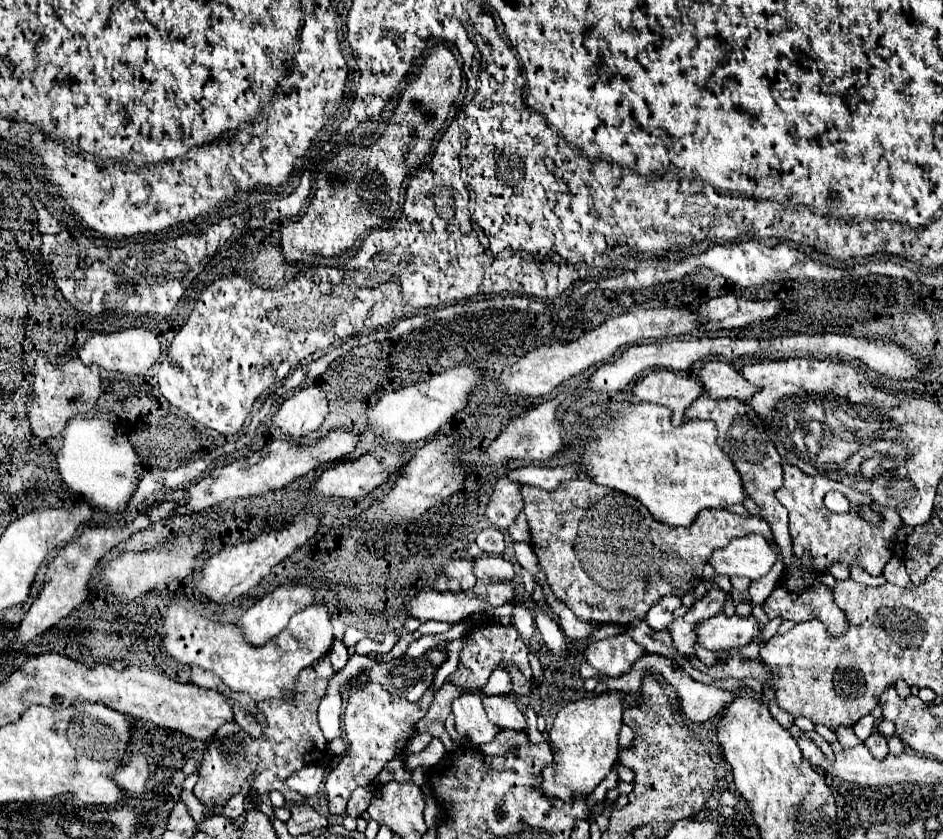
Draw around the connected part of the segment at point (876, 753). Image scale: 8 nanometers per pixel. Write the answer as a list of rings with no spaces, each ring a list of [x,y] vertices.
[[[872,732],[872,736],[864,742],[866,748],[872,752],[872,756],[876,760],[884,760],[888,756],[888,744],[886,744],[886,738],[878,732]]]

